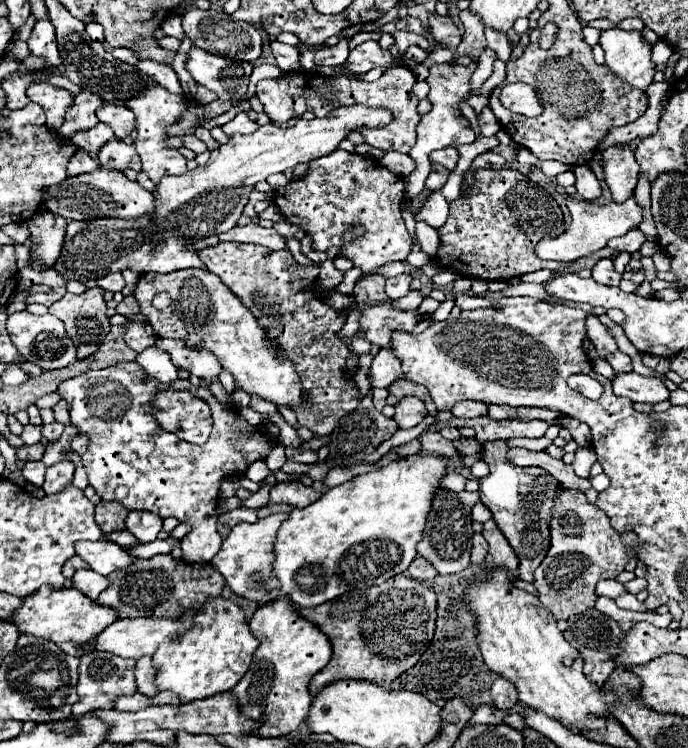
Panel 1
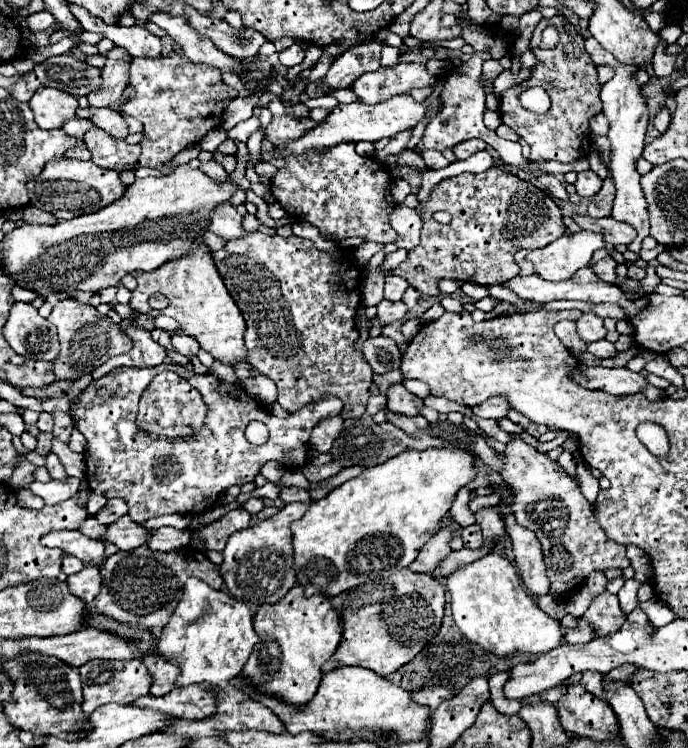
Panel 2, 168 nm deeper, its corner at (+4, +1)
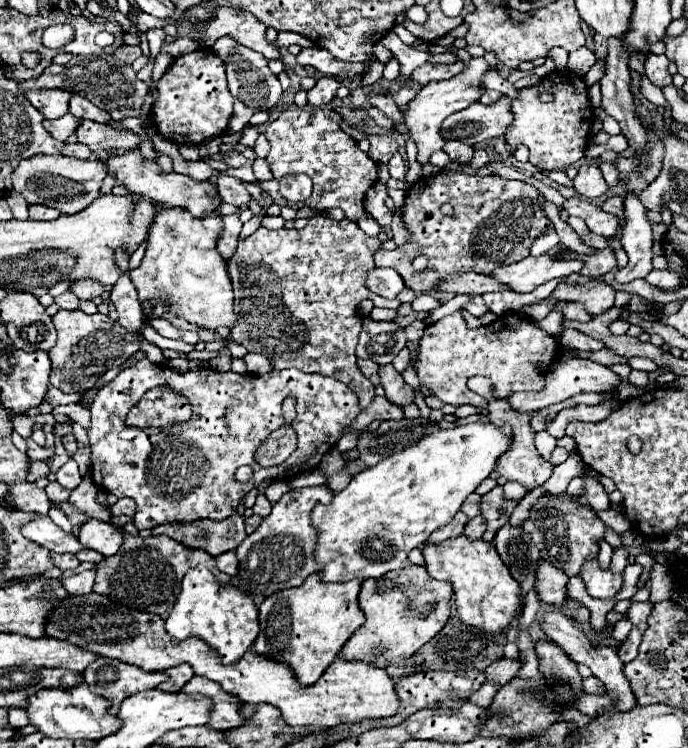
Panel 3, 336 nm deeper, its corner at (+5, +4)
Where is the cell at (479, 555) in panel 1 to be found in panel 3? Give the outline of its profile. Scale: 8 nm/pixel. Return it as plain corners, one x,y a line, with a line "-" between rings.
477,515
475,519
471,519
469,523
467,523
467,527
465,527
465,535
469,537
469,539
479,539
481,535
483,535
483,531
485,531
485,519
481,517
481,515

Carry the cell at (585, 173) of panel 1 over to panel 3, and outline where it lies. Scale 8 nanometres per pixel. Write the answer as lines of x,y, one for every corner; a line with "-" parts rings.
585,163
585,165
581,165
577,177
573,179
573,183
575,183
575,191
581,197
587,197
587,199
601,197
609,189
597,163

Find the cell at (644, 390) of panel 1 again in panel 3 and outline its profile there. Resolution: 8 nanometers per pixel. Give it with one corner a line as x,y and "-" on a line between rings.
561,355
557,357
551,367
545,371
545,387
541,391
533,391
533,393
517,393
517,395
509,395
507,401
511,403
511,407
515,407
517,411
539,411
543,407
561,403
573,395
579,393
603,393
607,389
613,389
619,385
619,377
609,369
603,367
599,363
593,361
585,361
585,359
577,359
577,357
569,357
569,355

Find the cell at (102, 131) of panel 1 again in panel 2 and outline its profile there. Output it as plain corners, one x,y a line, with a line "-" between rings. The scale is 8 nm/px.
72,118
72,120
68,120
68,122
62,126
62,130
64,130
68,136
74,136
74,138
82,140
82,138
84,138
84,134
86,134
92,126
94,126
94,124
92,124
92,122
88,122
88,120

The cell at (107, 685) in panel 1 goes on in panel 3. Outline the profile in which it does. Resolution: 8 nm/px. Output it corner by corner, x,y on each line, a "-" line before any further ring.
95,659
85,669
85,683
91,687
91,691
111,701
111,715
119,713
123,699
155,689
163,681
167,681
165,673
139,671
139,667
131,667
115,659

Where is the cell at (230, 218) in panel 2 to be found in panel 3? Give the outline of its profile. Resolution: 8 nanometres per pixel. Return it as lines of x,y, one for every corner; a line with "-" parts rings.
113,149
109,151
109,159
105,159
105,167
107,173
113,175
113,179
127,187
129,193
139,193
147,199
155,199
163,205
171,205
171,207
183,207
187,209
191,215
203,215
203,211
217,211
217,207
221,205
215,187
211,187
207,181
195,181
191,177
179,175
179,173
163,173
157,165
157,161
145,161
139,149
131,149
123,155
117,155

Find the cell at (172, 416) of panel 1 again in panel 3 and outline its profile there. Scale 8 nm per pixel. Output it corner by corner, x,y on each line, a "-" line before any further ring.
155,387
147,391
135,407
131,407
131,411
127,413
125,425
139,427
139,429
147,429
147,427
161,429
171,423
187,421
189,415
191,415
191,409
187,399
183,399
181,395
175,395
167,387

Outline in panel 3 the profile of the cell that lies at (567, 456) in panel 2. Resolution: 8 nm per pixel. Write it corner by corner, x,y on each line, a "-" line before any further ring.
583,477
585,479
585,499
589,501
589,505
595,509
595,511
605,511
611,507
609,503
609,495
605,493
603,485
595,483
591,477

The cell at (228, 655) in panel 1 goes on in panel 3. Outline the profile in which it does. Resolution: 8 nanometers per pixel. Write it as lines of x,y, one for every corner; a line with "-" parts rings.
199,565
185,573
181,593
165,625
167,633
179,641
191,635
205,639
211,647
219,651
223,663
229,665
239,661
243,653
253,645
259,633
259,611
247,593
239,591
233,585
221,585
205,565

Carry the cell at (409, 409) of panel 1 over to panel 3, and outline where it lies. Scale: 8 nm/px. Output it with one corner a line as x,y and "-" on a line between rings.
393,365
379,367
379,377
381,377
381,385
385,387
385,397
391,403
399,407
413,403
413,389
403,381
401,373
397,373

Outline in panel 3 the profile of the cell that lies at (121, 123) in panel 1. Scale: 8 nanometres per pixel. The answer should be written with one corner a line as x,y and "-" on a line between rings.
71,95
69,113
75,115
77,119
91,119
91,121
97,121
97,123
109,123
111,121
111,117
107,115
107,111
95,107
91,101
87,101
81,95

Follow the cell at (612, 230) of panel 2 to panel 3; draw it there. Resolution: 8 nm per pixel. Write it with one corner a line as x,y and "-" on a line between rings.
569,197
563,201
563,209
569,213
569,215
575,215
575,217
581,217
587,227
597,233
597,235
603,235
603,237
613,237
619,229
619,219
615,215
609,215
605,213
601,207
589,203
589,201
583,201
579,197

